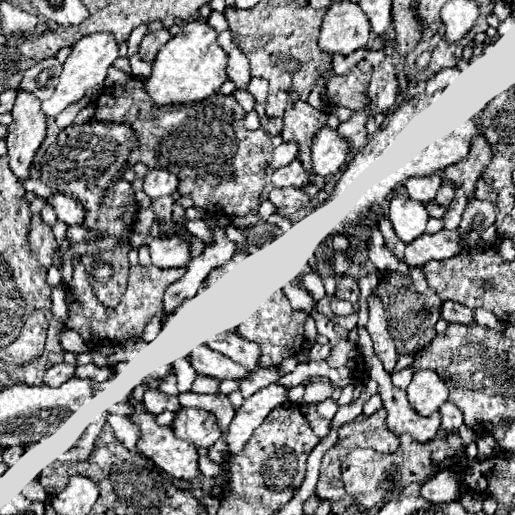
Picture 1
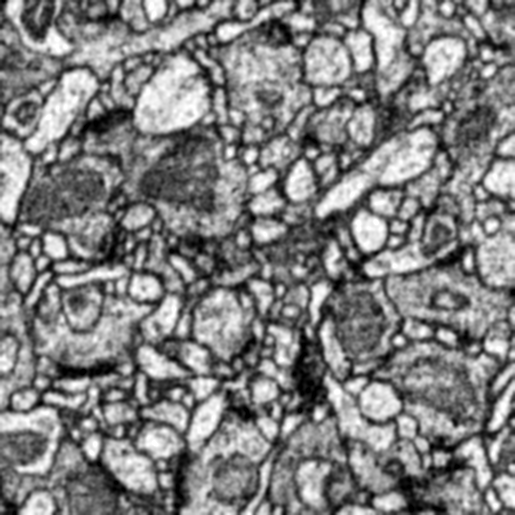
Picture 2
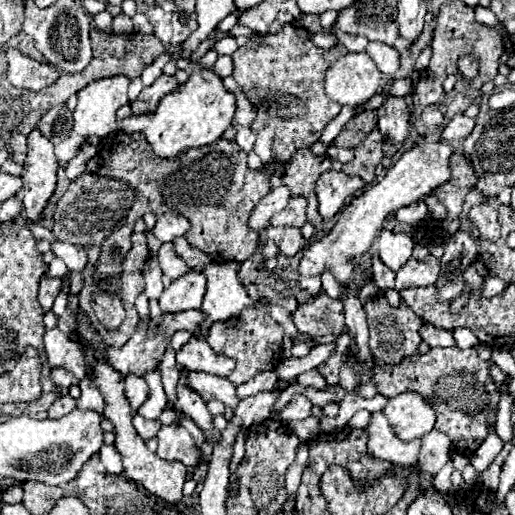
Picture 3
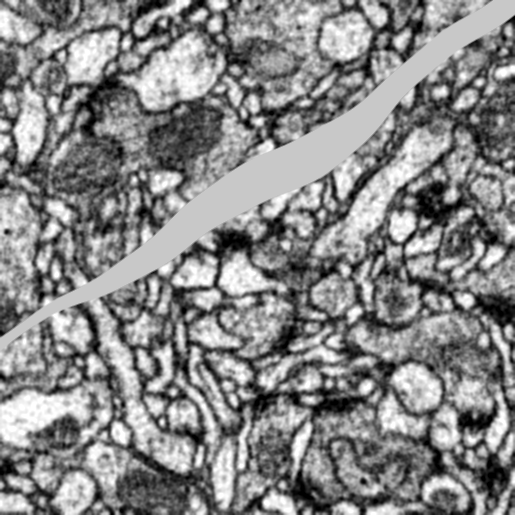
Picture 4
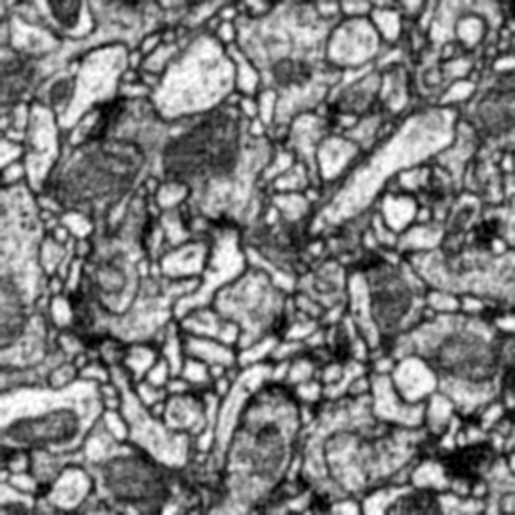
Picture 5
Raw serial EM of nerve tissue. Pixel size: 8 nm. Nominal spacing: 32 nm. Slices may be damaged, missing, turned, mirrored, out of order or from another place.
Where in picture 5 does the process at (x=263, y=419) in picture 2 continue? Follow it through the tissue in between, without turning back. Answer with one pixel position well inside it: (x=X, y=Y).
(x=307, y=411)

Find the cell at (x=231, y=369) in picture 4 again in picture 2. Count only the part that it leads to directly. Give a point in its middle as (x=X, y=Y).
(x=159, y=367)

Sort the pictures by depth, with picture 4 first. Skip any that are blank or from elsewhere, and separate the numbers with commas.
4, 3, 5, 1, 2

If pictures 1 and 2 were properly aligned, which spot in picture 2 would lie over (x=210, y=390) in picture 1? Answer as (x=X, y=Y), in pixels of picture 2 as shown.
(x=164, y=399)

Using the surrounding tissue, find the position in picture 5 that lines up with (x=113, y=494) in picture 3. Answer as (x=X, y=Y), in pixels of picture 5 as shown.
(x=117, y=461)

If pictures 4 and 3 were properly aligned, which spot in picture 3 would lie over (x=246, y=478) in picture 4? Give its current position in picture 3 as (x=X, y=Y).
(x=238, y=508)

